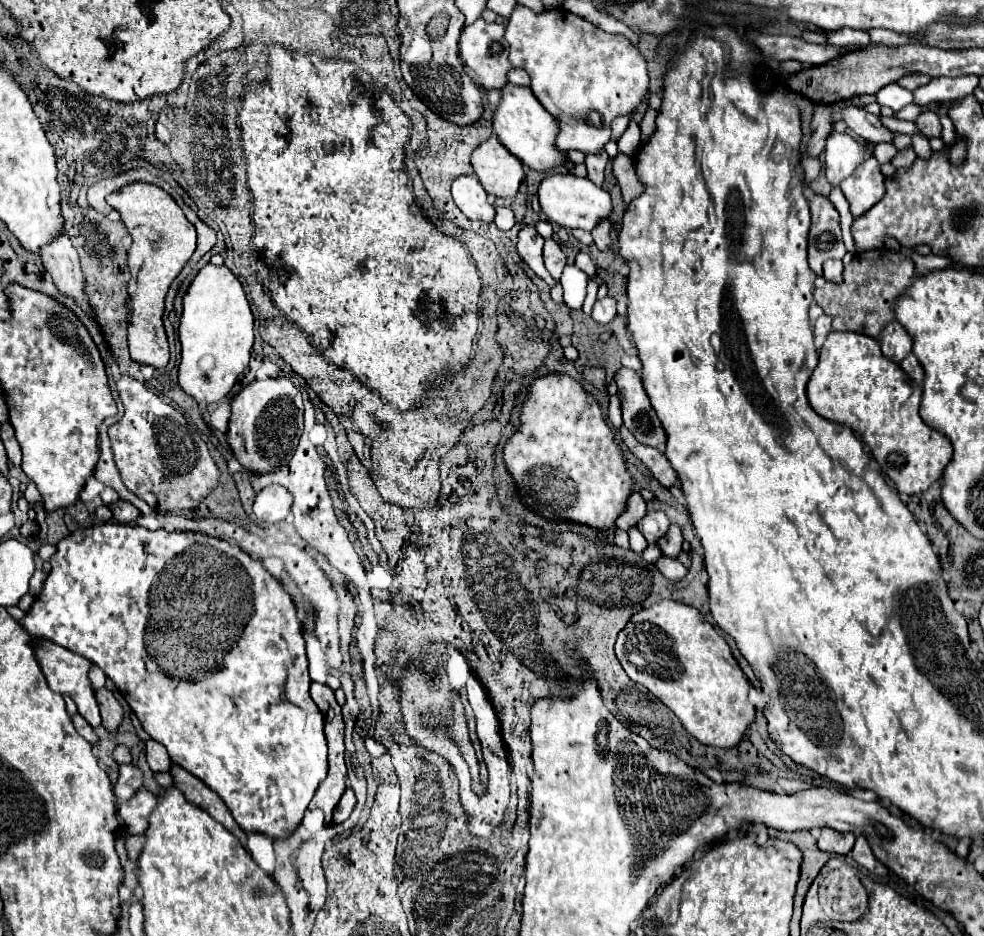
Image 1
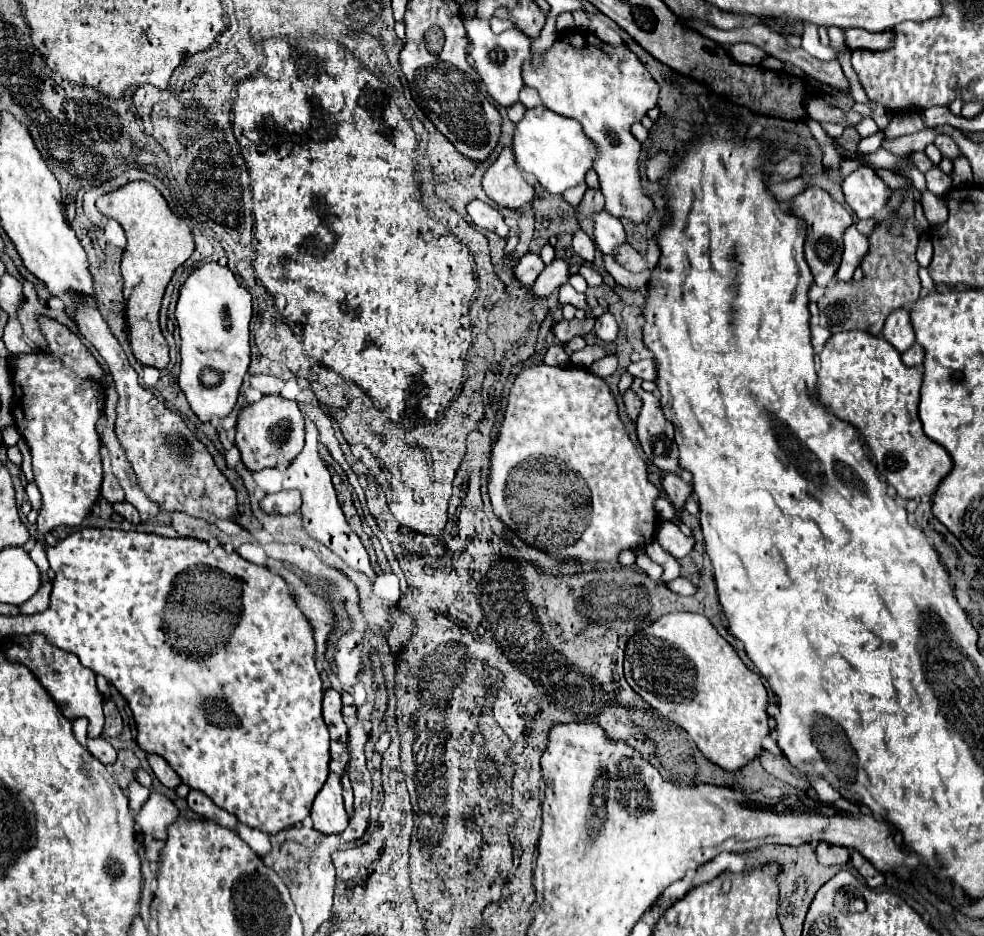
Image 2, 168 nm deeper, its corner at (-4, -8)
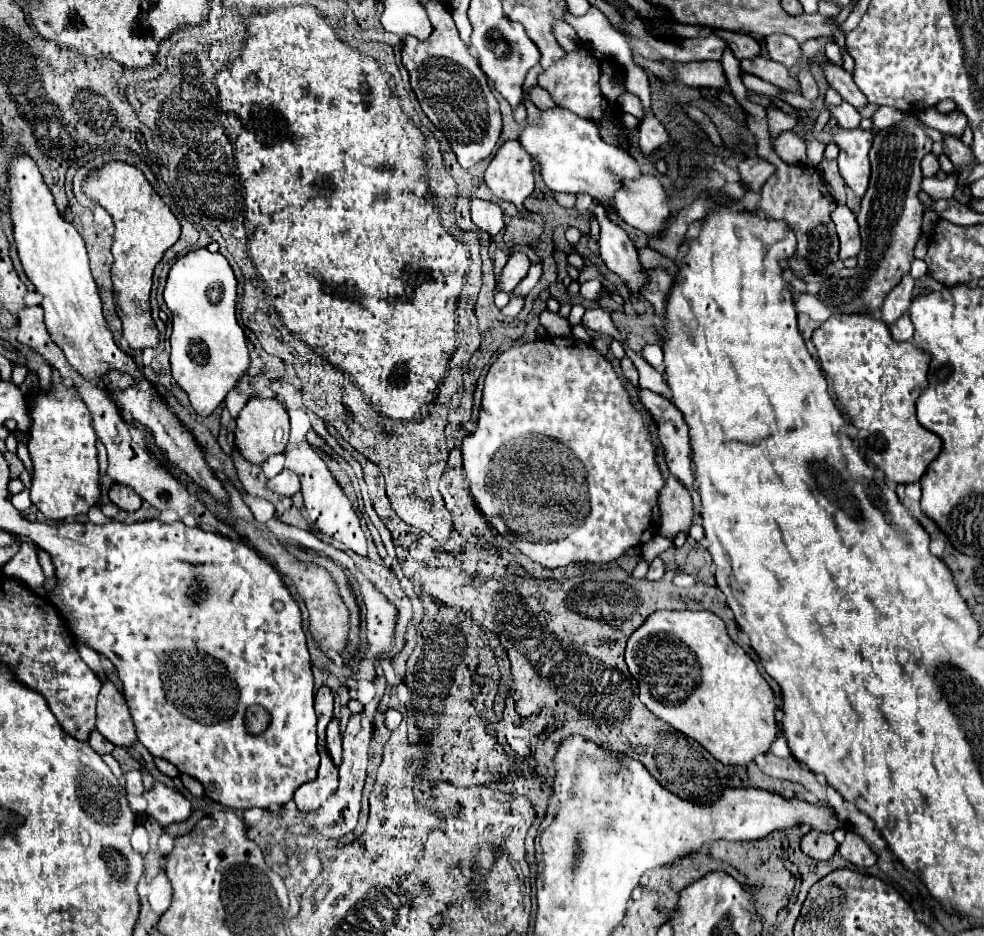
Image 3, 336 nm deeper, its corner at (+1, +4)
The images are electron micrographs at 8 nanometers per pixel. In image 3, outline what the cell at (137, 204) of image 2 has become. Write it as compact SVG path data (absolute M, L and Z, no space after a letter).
M110 162L94 170L82 184L84 194L98 202L114 220L114 246L112 246L112 282L116 312L122 320L124 340L132 350L146 350L158 346L158 328L150 314L150 288L152 272L162 260L164 252L180 238L180 222L164 200L154 192L142 170L124 162Z

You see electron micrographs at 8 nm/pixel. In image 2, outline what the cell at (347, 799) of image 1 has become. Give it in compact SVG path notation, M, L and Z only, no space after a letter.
M347 772L343 774L343 780L341 780L341 784L343 784L345 810L347 810L347 814L353 814L353 790L351 790L351 782L349 782L349 776L347 776Z

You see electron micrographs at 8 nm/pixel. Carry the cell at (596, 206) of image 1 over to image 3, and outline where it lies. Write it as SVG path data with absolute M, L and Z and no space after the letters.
M600 210L600 258L606 262L606 266L616 272L626 286L634 292L640 294L640 286L644 284L644 270L638 262L638 254L634 244L630 242L628 234L608 218L606 210Z

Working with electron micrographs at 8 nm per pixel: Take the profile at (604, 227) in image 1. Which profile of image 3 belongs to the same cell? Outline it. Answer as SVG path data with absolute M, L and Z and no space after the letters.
M648 246L638 250L638 258L640 258L640 264L642 264L644 268L666 268L666 270L670 270L672 276L678 272L678 266L676 266L674 260L668 260L666 256L658 254L656 250L652 250L652 248L648 248Z

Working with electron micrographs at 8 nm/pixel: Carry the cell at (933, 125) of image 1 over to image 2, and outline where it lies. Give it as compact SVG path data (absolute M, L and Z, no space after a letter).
M941 134L941 136L935 140L935 146L937 146L937 148L941 150L941 154L943 154L945 158L949 158L949 160L955 160L955 158L961 156L961 150L957 148L955 140L953 140L951 136L947 136L947 134Z

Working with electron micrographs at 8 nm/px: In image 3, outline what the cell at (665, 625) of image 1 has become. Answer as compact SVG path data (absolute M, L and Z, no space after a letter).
M658 610L654 614L650 614L644 624L640 626L640 630L636 630L630 638L628 638L628 644L626 644L626 664L628 664L628 670L632 674L632 678L638 682L638 688L640 688L640 700L642 704L654 712L658 718L662 718L664 722L668 722L670 726L674 726L676 730L680 730L682 734L690 736L692 740L696 740L698 744L702 744L718 762L722 764L748 764L752 762L758 754L766 754L772 740L776 738L776 718L774 718L774 712L776 712L776 702L774 702L774 692L772 688L768 686L768 682L764 680L764 676L760 674L758 666L754 664L754 660L738 646L734 644L728 634L726 634L726 626L724 622L712 614L712 612L706 612L706 610Z

